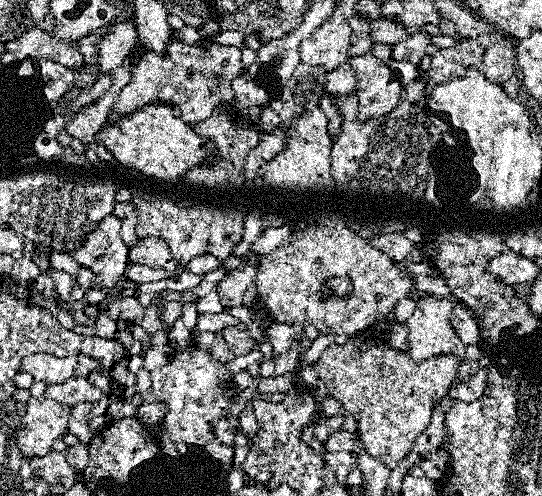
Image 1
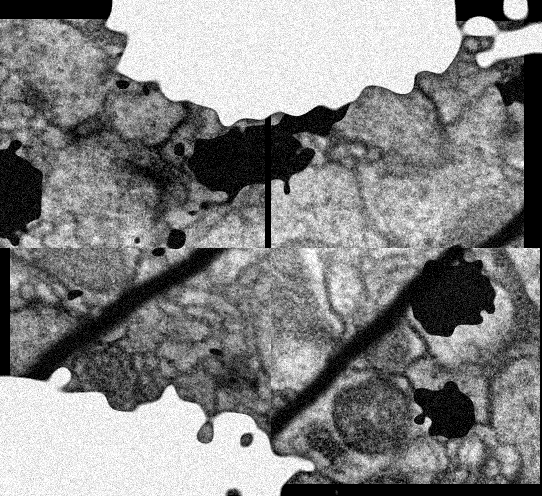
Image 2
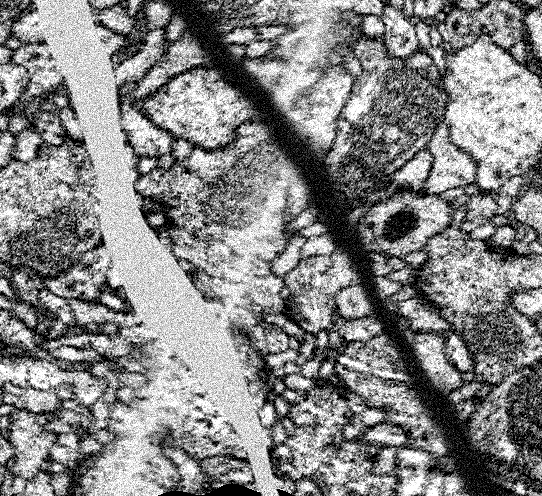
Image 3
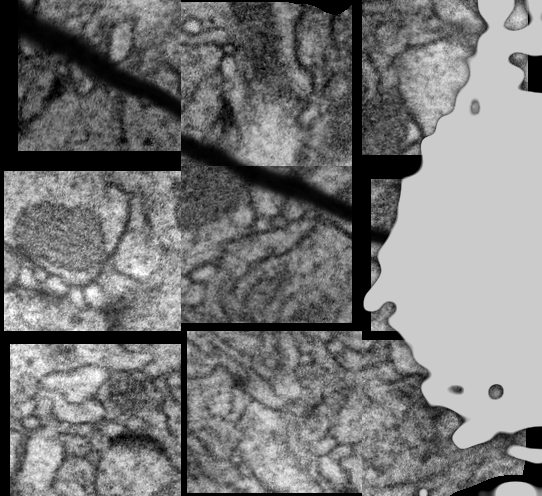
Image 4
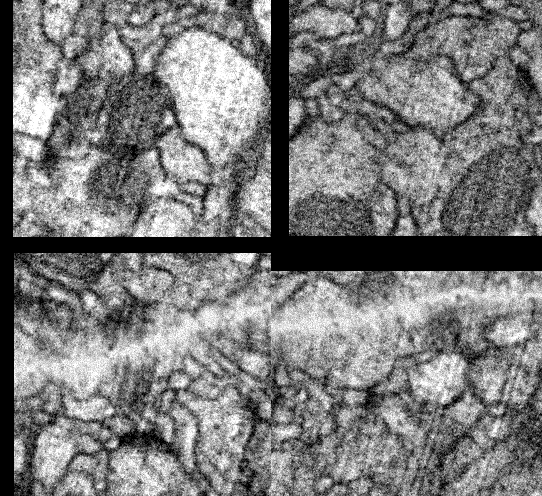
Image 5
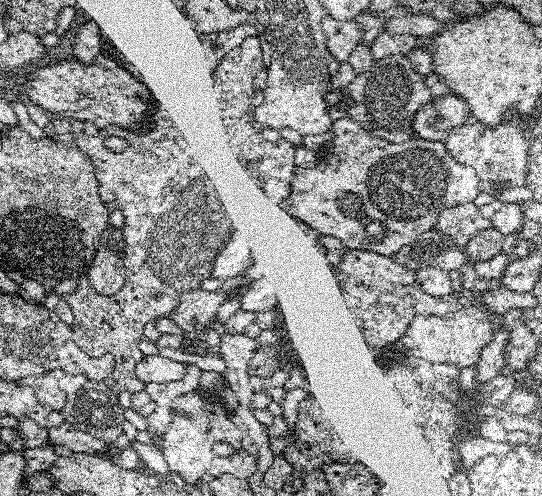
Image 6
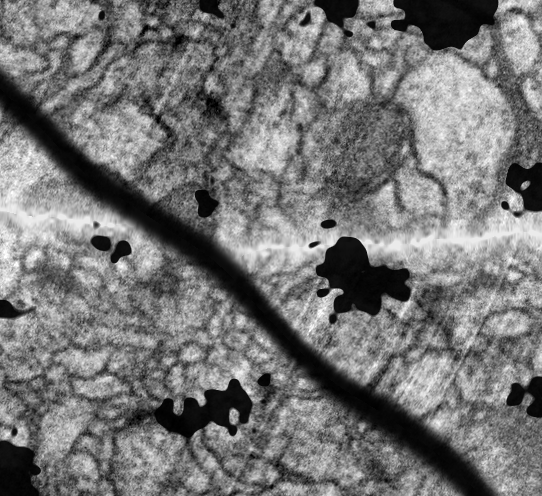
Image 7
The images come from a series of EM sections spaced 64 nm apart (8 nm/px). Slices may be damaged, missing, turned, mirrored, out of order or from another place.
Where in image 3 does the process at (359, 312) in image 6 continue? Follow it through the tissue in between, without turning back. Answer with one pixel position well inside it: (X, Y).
(312, 287)

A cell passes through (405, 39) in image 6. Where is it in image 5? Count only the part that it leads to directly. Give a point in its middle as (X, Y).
(116, 12)

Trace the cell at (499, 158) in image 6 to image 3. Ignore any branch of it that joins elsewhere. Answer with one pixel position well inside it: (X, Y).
(453, 168)

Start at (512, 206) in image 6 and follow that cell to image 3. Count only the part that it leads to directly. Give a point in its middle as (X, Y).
(496, 110)

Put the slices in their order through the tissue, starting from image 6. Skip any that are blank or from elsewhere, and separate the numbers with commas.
6, 2, 4, 5, 7, 1, 3

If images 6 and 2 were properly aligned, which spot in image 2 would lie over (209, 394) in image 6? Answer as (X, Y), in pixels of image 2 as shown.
(233, 359)

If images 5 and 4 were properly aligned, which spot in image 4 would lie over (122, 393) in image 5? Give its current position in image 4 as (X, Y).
(114, 394)

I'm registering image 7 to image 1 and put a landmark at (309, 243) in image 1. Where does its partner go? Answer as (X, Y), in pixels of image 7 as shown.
(306, 306)

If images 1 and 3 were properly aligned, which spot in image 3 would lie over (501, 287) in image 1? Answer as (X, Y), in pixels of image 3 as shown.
(510, 317)

